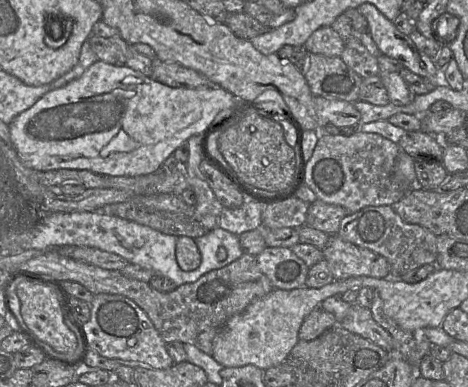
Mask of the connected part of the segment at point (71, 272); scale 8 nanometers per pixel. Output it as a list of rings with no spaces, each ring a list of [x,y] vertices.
[[[56,249],[41,251],[44,252],[24,262],[20,268],[59,282],[78,282],[94,295],[107,293],[126,296],[146,312],[166,343],[179,341],[192,344],[207,355],[212,355],[213,339],[226,321],[274,288],[260,271],[256,257],[247,253],[225,267],[203,274],[195,282],[182,284],[170,292],[161,292],[154,289],[149,282],[124,276],[120,270],[104,269],[74,260],[62,256]]]

